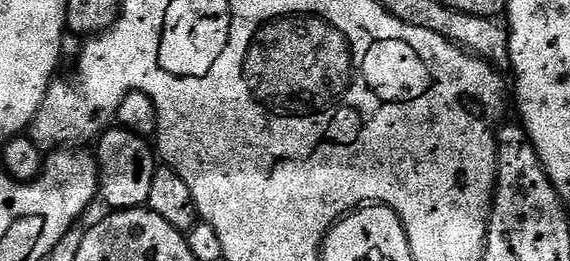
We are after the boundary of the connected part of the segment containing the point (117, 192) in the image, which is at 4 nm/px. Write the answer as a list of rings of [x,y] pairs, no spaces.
[[[111,126],[97,137],[97,144],[98,190],[101,203],[106,203],[107,209],[116,212],[127,212],[149,205],[152,178],[156,178],[156,170],[160,166],[159,157],[151,141],[121,126]]]

